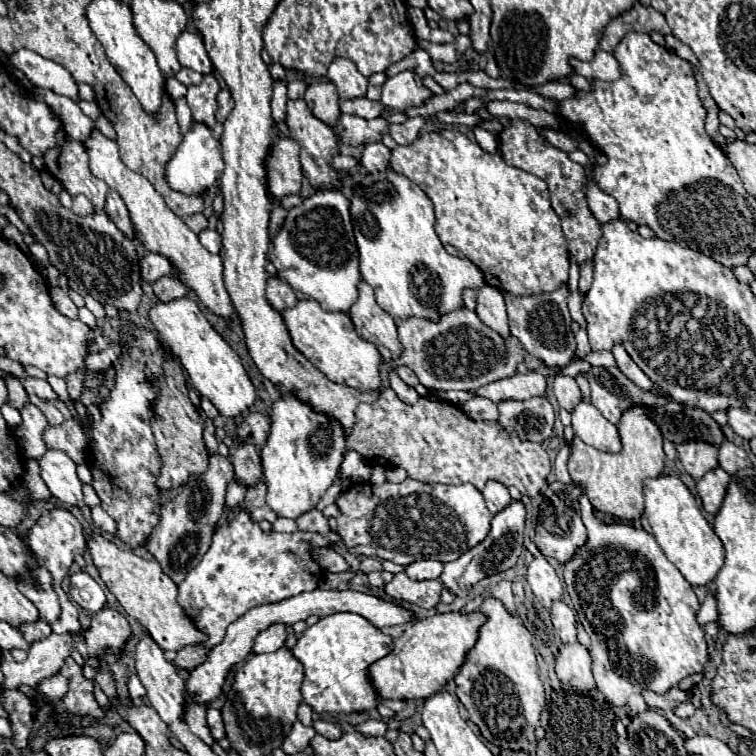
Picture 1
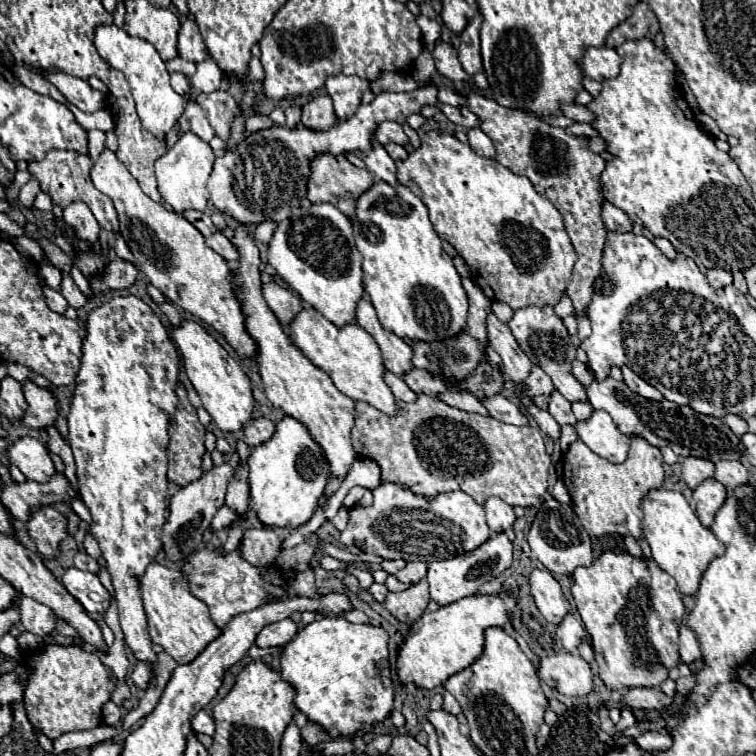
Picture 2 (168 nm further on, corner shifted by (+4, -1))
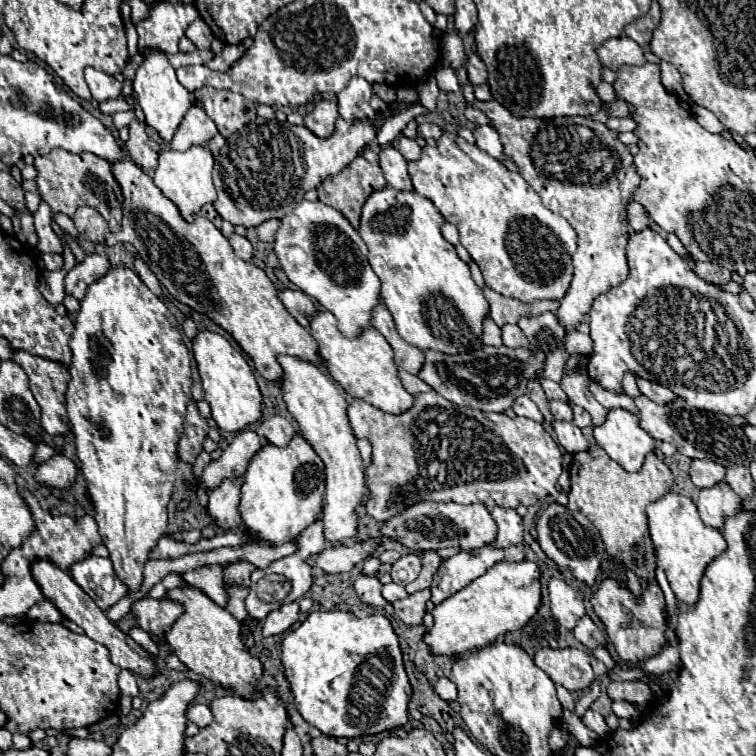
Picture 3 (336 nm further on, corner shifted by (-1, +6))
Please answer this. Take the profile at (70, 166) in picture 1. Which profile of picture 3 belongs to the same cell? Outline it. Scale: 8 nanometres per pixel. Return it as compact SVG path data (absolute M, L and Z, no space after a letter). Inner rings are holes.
M56 148L46 156L36 156L34 166L38 170L36 184L42 194L42 200L46 200L54 212L64 212L72 218L78 206L88 204L104 216L112 232L120 232L122 192L120 192L118 182L112 176L112 166L108 164L108 160L100 156L92 156L90 152L72 154L68 150Z

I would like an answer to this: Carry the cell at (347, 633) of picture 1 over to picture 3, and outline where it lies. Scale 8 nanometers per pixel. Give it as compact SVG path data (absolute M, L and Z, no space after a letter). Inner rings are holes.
M342 610L312 612L296 630L290 630L284 636L280 658L298 712L322 734L334 738L356 738L362 734L378 734L408 722L412 686L404 672L398 638L386 616L356 618L352 612Z

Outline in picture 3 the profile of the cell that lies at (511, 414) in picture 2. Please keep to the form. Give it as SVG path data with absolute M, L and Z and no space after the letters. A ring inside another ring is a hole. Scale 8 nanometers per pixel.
M524 394L524 396L518 396L518 398L514 400L512 410L516 412L516 416L526 416L526 418L532 418L532 420L536 420L536 422L544 422L540 410L536 408L536 404L534 404L526 394Z

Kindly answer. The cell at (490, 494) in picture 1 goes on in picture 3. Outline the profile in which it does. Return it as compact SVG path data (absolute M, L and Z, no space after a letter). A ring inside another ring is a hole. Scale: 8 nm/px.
M492 508L492 518L498 524L498 538L496 538L496 546L498 548L506 548L512 544L520 544L522 542L522 518L514 508Z

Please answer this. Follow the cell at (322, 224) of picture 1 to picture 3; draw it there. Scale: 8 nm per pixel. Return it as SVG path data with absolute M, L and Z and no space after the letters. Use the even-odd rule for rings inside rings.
M302 200L280 220L274 254L290 282L336 316L344 336L354 338L370 324L372 308L380 304L380 280L368 264L364 240L342 212L320 200Z

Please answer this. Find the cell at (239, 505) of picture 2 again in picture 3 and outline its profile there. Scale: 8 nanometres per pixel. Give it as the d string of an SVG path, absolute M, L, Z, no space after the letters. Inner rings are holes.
M228 478L208 494L210 496L208 514L214 516L216 524L224 530L230 530L242 524L242 516L238 510L240 486L242 486L242 478Z

